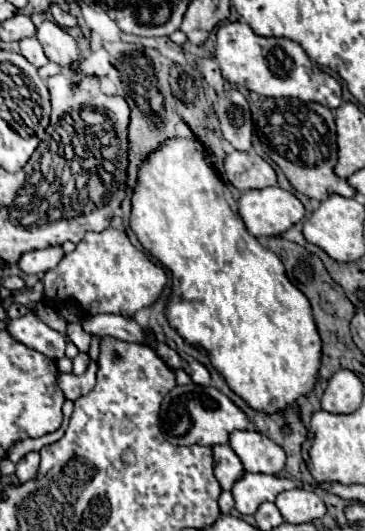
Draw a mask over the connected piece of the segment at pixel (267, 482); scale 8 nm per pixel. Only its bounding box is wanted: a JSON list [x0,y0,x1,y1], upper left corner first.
[233,473,309,515]

